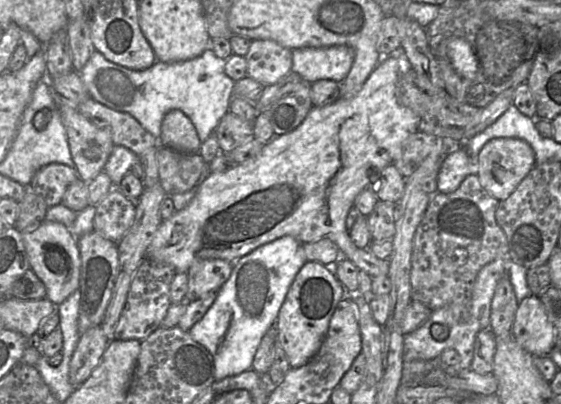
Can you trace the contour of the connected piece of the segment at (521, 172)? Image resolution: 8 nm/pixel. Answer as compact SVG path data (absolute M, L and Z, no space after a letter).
M493 138L476 157L476 174L482 187L494 198L504 201L536 165L535 154L526 141L518 138Z

